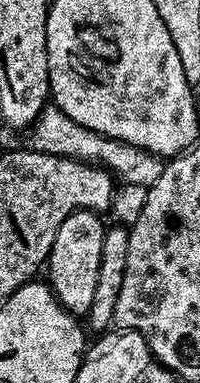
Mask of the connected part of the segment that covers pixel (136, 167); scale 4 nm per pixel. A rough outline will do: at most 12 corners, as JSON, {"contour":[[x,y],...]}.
{"contour":[[61,108],[30,129],[35,151],[151,186],[161,157],[91,132]]}

